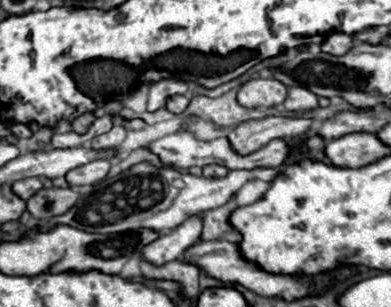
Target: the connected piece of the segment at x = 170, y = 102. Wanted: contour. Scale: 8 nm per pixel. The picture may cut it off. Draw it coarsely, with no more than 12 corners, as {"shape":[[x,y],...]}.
{"shape":[[187,96],[167,98],[165,108],[181,114],[189,104]]}

